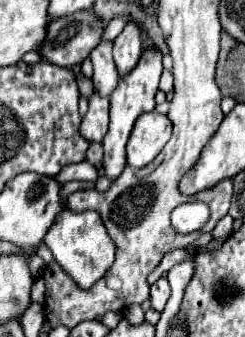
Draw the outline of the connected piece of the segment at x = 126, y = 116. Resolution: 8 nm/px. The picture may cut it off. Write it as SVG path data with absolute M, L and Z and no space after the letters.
M151 47L147 51L143 51L139 63L135 65L133 71L127 73L127 77L123 75L119 79L119 85L115 87L115 91L109 95L109 101L111 101L111 125L109 125L109 133L105 135L103 139L103 151L105 151L105 157L103 157L103 167L105 167L105 173L107 177L115 179L121 175L121 171L125 169L127 161L125 161L125 145L131 137L131 131L133 131L133 125L137 121L137 117L145 111L153 111L155 109L155 93L157 93L157 85L159 85L159 77L161 77L161 51Z

